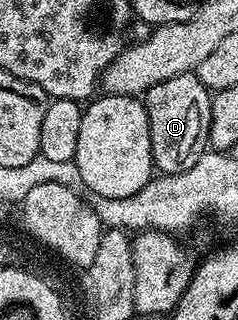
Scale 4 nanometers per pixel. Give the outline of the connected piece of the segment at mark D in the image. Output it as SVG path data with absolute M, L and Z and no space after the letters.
M193 72L161 80L161 84L153 84L153 88L142 95L141 101L149 116L154 169L159 174L189 172L189 168L193 168L193 164L197 164L197 160L207 153L212 97L212 91L207 90Z

